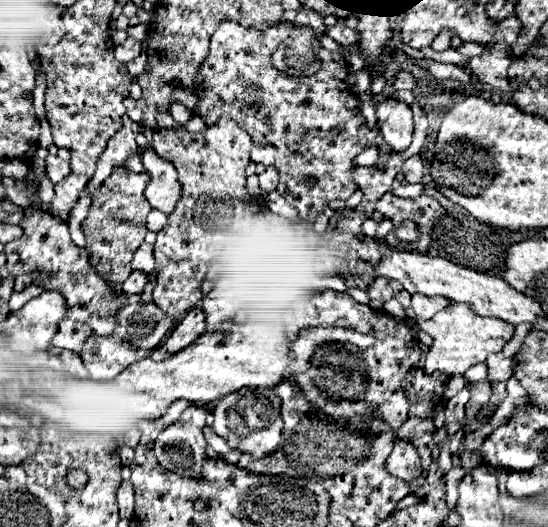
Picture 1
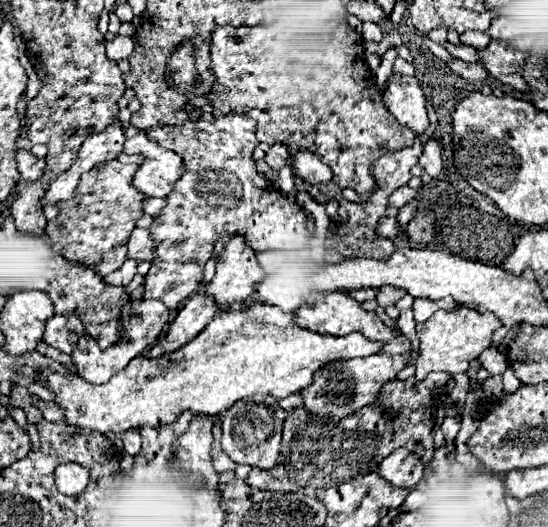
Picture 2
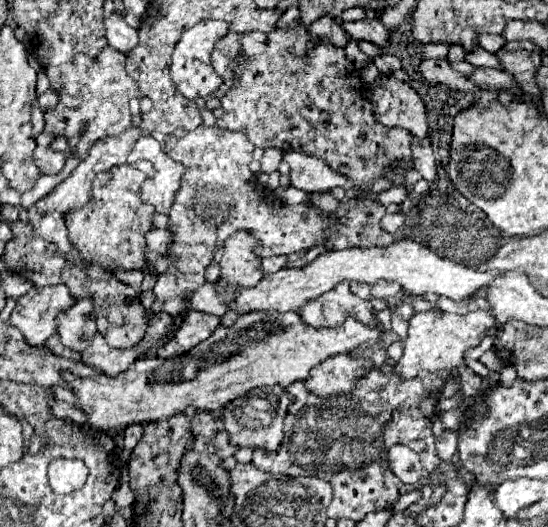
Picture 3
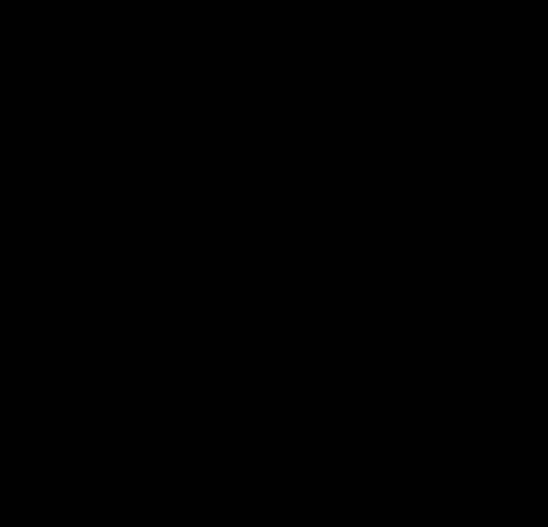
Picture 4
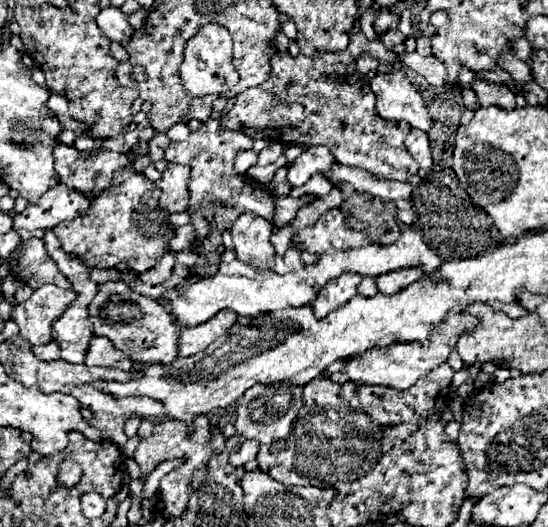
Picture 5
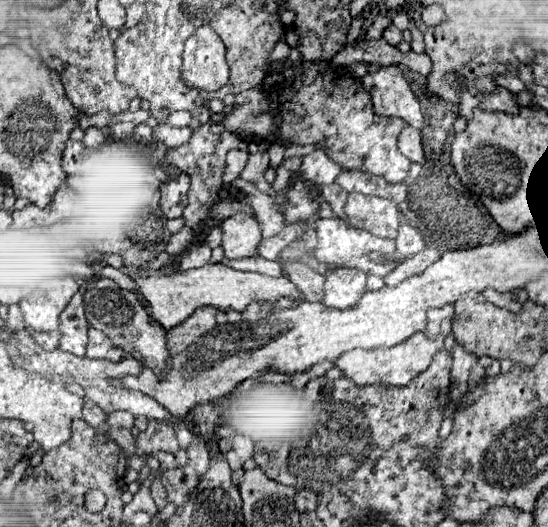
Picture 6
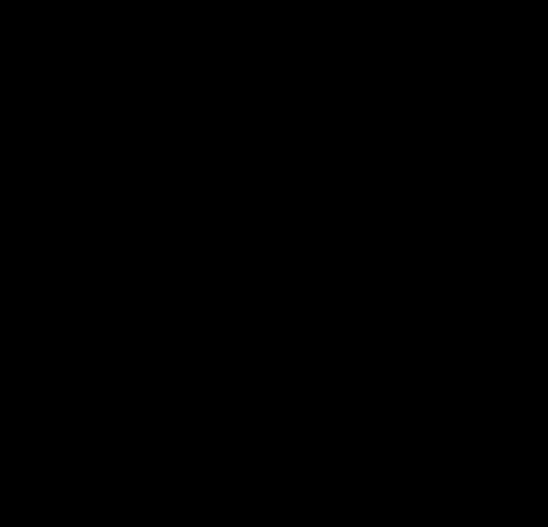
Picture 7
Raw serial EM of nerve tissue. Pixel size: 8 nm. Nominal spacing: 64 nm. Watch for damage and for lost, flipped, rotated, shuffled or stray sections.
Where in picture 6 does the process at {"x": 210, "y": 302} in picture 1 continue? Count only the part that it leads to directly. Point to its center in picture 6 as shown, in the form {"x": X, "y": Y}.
{"x": 242, "y": 231}

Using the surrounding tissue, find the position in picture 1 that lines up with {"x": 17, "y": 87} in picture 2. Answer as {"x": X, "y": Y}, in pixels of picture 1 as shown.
{"x": 34, "y": 92}

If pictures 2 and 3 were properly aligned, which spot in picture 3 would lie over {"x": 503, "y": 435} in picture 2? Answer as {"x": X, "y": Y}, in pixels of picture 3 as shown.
{"x": 497, "y": 441}

